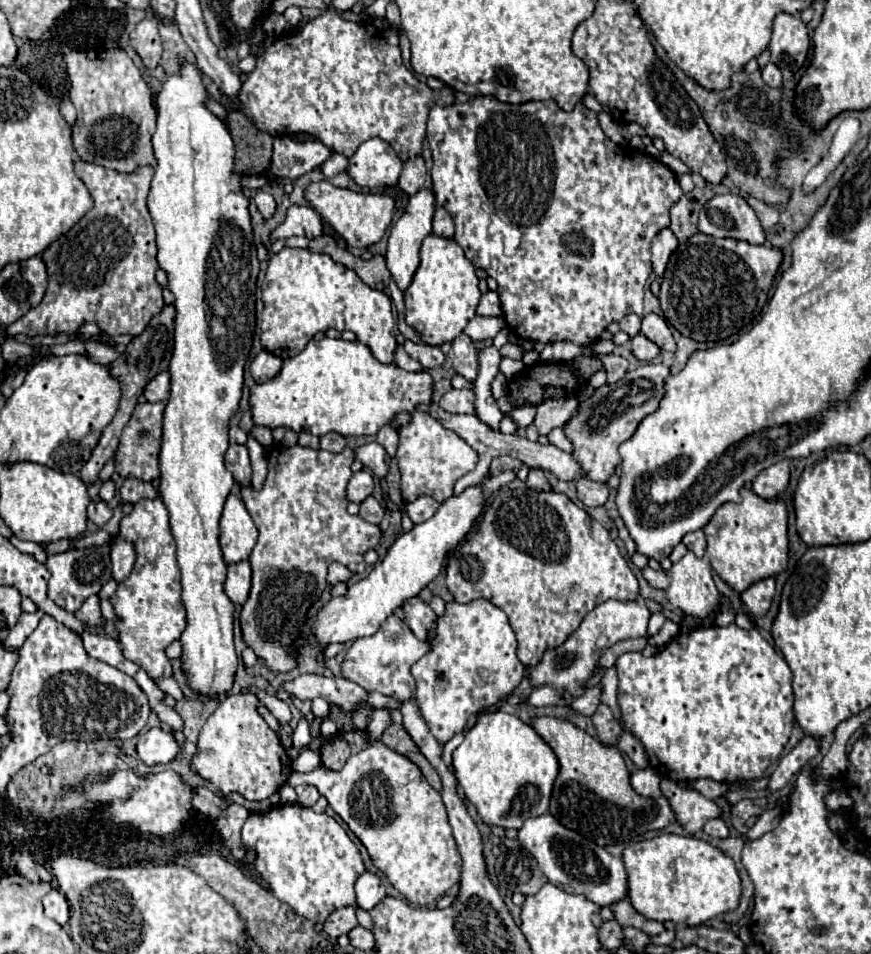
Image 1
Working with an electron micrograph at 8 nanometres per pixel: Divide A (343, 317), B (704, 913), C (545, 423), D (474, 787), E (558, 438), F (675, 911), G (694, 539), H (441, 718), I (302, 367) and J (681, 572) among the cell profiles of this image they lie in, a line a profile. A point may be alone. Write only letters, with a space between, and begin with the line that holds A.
A
B F
C
D
E
G
H
I
J

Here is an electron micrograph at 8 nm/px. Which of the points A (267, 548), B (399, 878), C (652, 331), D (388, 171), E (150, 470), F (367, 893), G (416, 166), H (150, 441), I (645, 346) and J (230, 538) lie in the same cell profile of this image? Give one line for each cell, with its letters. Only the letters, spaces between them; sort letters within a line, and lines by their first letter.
A
B
C
D
E H
F
G
I
J

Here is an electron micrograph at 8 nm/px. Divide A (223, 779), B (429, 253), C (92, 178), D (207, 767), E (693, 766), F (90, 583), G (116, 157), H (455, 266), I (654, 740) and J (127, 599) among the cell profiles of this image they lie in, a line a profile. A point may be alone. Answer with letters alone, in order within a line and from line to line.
A D
B H
C
E I
F
G
J

